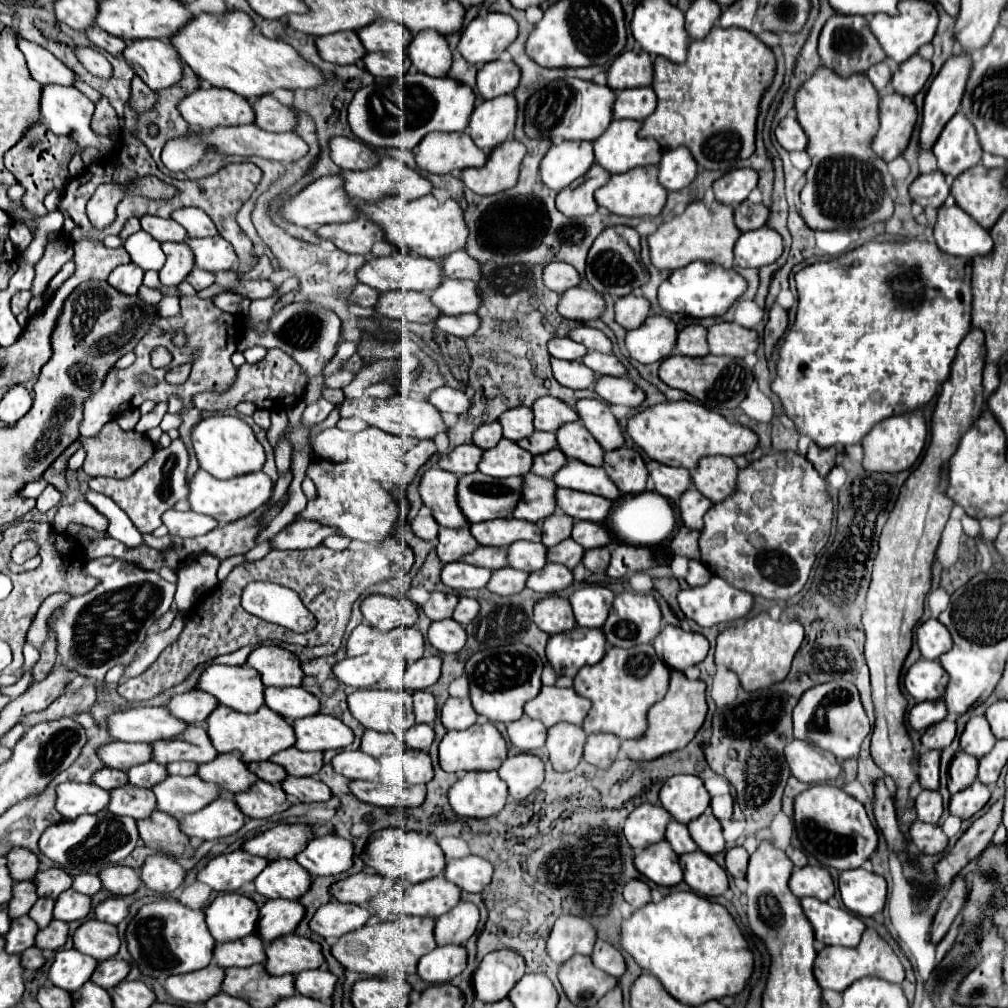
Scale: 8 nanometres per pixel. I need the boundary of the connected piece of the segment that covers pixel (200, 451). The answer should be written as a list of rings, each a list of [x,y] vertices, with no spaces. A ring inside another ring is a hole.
[[[217,414],[217,416],[203,418],[201,422],[193,426],[191,440],[193,440],[199,466],[217,478],[233,478],[233,476],[249,474],[249,472],[257,472],[265,464],[263,446],[255,438],[249,424],[237,416]]]

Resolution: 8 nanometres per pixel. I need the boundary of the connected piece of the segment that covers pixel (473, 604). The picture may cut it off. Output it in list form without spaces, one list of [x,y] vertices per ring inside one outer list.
[[[459,596],[459,604],[453,610],[453,620],[459,624],[467,624],[477,616],[479,610],[479,602],[475,598],[467,598],[467,596]]]

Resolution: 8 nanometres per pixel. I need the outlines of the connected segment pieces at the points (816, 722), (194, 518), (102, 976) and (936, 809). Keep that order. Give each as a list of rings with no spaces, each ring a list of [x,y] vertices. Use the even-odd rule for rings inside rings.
[[[833,680],[809,688],[793,710],[795,738],[813,742],[815,746],[833,752],[839,760],[859,754],[863,738],[871,732],[869,718],[863,710],[859,690],[847,680]]]
[[[167,510],[163,514],[163,524],[169,528],[169,534],[179,536],[179,538],[193,538],[193,536],[203,536],[209,530],[217,526],[217,520],[197,514],[193,510],[187,512],[177,512],[177,510]]]
[[[109,958],[105,962],[99,962],[93,976],[91,976],[91,982],[95,982],[97,986],[101,988],[113,988],[117,982],[121,982],[125,976],[129,974],[129,964],[125,960],[119,960],[119,958]]]
[[[921,790],[921,794],[915,800],[915,810],[917,818],[927,824],[937,824],[941,814],[943,814],[943,802],[941,794],[933,790]]]

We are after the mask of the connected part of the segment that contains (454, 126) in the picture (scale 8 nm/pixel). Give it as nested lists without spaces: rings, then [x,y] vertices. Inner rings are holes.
[[[409,72],[403,78],[377,80],[361,88],[347,110],[351,132],[375,148],[413,150],[429,132],[461,132],[473,112],[473,90],[453,78],[425,78],[421,72]]]

